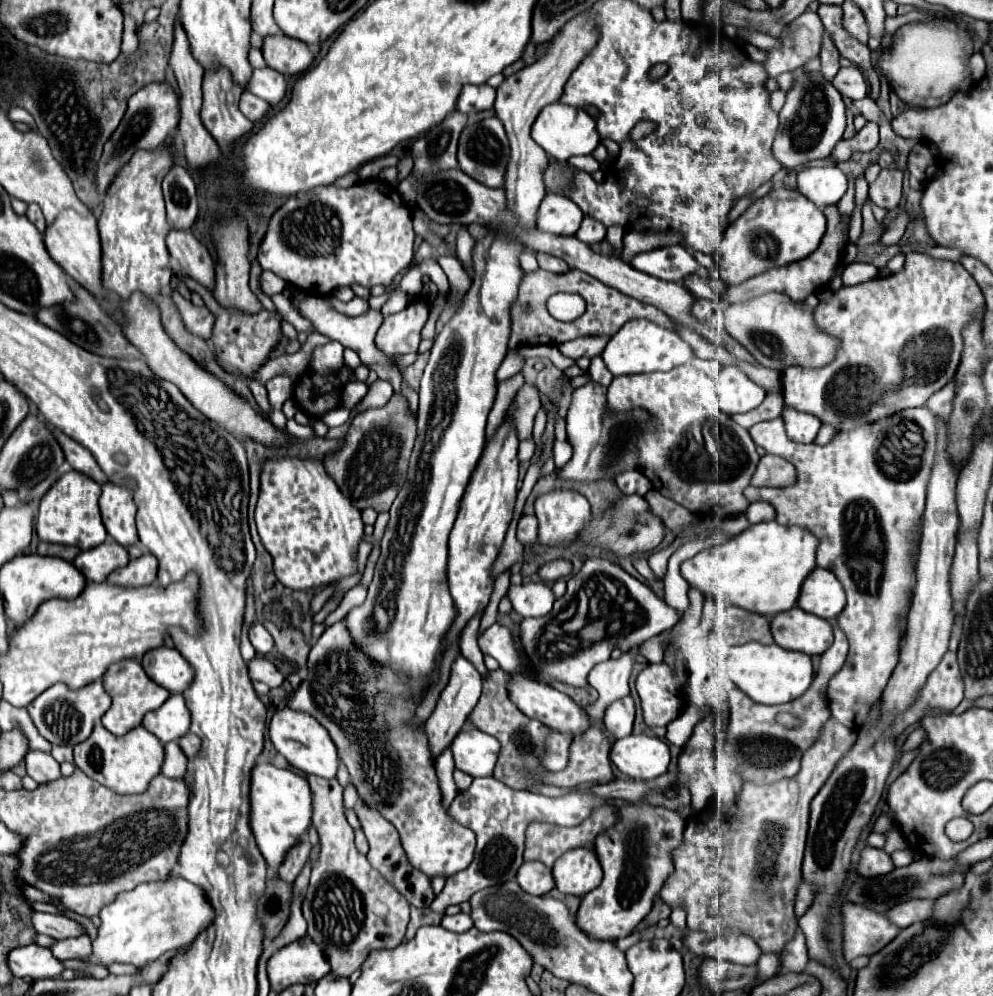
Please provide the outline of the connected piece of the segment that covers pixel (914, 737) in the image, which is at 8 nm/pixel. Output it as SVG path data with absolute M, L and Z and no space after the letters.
M919 727L919 729L915 729L909 737L907 737L907 741L905 741L905 745L903 745L903 753L907 753L907 751L913 751L913 749L917 749L921 743L923 743L923 739L925 739L925 731Z

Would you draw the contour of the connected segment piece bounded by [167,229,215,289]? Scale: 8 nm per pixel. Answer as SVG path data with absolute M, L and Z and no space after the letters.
M171 229L167 233L167 249L171 257L175 257L181 265L181 269L193 277L197 283L205 285L207 289L213 289L215 283L215 267L213 259L203 243L195 239L191 231Z

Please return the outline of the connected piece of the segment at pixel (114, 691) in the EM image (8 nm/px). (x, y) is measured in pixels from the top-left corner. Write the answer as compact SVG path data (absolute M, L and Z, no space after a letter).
M123 659L119 663L113 663L107 669L107 673L103 675L103 685L105 685L105 691L113 699L109 711L103 715L103 725L113 735L125 735L129 729L137 727L141 723L141 719L143 719L145 713L155 711L169 697L167 689L159 687L155 681L151 681L145 675L145 671L143 671L143 667L141 667L141 663L137 659Z

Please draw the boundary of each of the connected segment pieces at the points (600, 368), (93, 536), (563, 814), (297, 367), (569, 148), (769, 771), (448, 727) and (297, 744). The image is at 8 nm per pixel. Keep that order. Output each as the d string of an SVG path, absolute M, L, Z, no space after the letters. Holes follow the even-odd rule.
M593 357L593 359L591 359L589 375L591 375L593 381L597 381L597 383L601 383L601 385L605 385L605 387L613 381L613 375L607 371L607 367L605 367L605 363L603 363L601 357Z
M69 471L43 495L39 515L35 521L35 531L41 541L77 545L79 549L97 547L107 539L107 531L101 521L97 499L101 495L101 485L83 473Z
M483 777L483 779L473 779L473 785L469 791L459 793L451 807L449 813L453 819L463 823L465 827L473 829L477 835L477 847L475 847L475 857L469 869L459 871L457 875L451 875L443 887L443 891L435 897L431 903L431 911L445 915L445 909L449 905L459 905L463 901L469 901L473 893L493 887L497 883L505 883L509 879L515 879L517 869L523 865L523 851L525 851L525 829L531 821L547 821L555 819L559 825L565 827L575 827L579 825L589 813L597 807L603 805L607 799L627 799L631 803L643 801L651 787L647 781L623 781L615 779L605 785L597 785L589 789L591 793L569 793L563 797L543 797L531 791L517 791L509 789L509 785L493 779L493 777Z
M313 333L311 337L307 337L307 343L301 347L301 351L293 353L293 355L273 355L259 371L257 371L257 381L259 383L267 383L269 379L277 377L277 375L287 375L291 377L293 381L297 381L305 369L307 369L307 363L309 363L309 355L311 355L311 349L317 347L317 345L325 345L329 339L325 339L325 335L321 333Z
M551 103L543 107L539 117L533 123L531 137L537 145L545 149L549 157L555 157L559 161L567 161L573 155L589 155L595 151L595 147L601 143L601 137L597 135L597 125L593 117L589 117L585 111L563 105L563 103Z
M831 621L831 623L835 629L835 641L829 647L829 651L825 651L821 655L817 675L815 675L809 691L805 691L805 695L801 695L801 699L793 699L785 705L761 705L761 703L751 701L731 681L727 683L731 717L729 717L729 727L727 727L725 751L735 761L735 773L741 777L741 781L749 781L749 783L757 783L757 785L769 785L769 783L775 783L779 779L797 775L801 769L803 753L821 737L821 731L823 731L823 727L831 715L829 713L829 701L827 701L827 687L829 687L831 677L843 667L843 663L847 659L847 639L845 639L843 631L837 627L837 623L835 621ZM781 711L789 711L789 713L797 715L803 721L803 725L797 729L781 727L775 719L775 715Z
M459 655L453 661L453 665L451 665L451 679L449 679L449 683L441 691L437 707L431 713L431 717L427 719L427 723L425 723L425 731L427 731L427 737L429 737L429 745L431 745L433 757L437 757L457 737L457 733L461 731L461 727L467 721L467 715L473 711L473 707L477 705L477 699L481 697L481 687L483 687L483 675L475 669L475 665L469 659Z
M285 707L283 711L275 713L269 725L269 737L275 745L275 749L299 771L303 773L315 773L325 779L335 779L337 769L339 769L339 757L337 757L337 747L333 745L329 733L317 719L303 711L293 711Z

